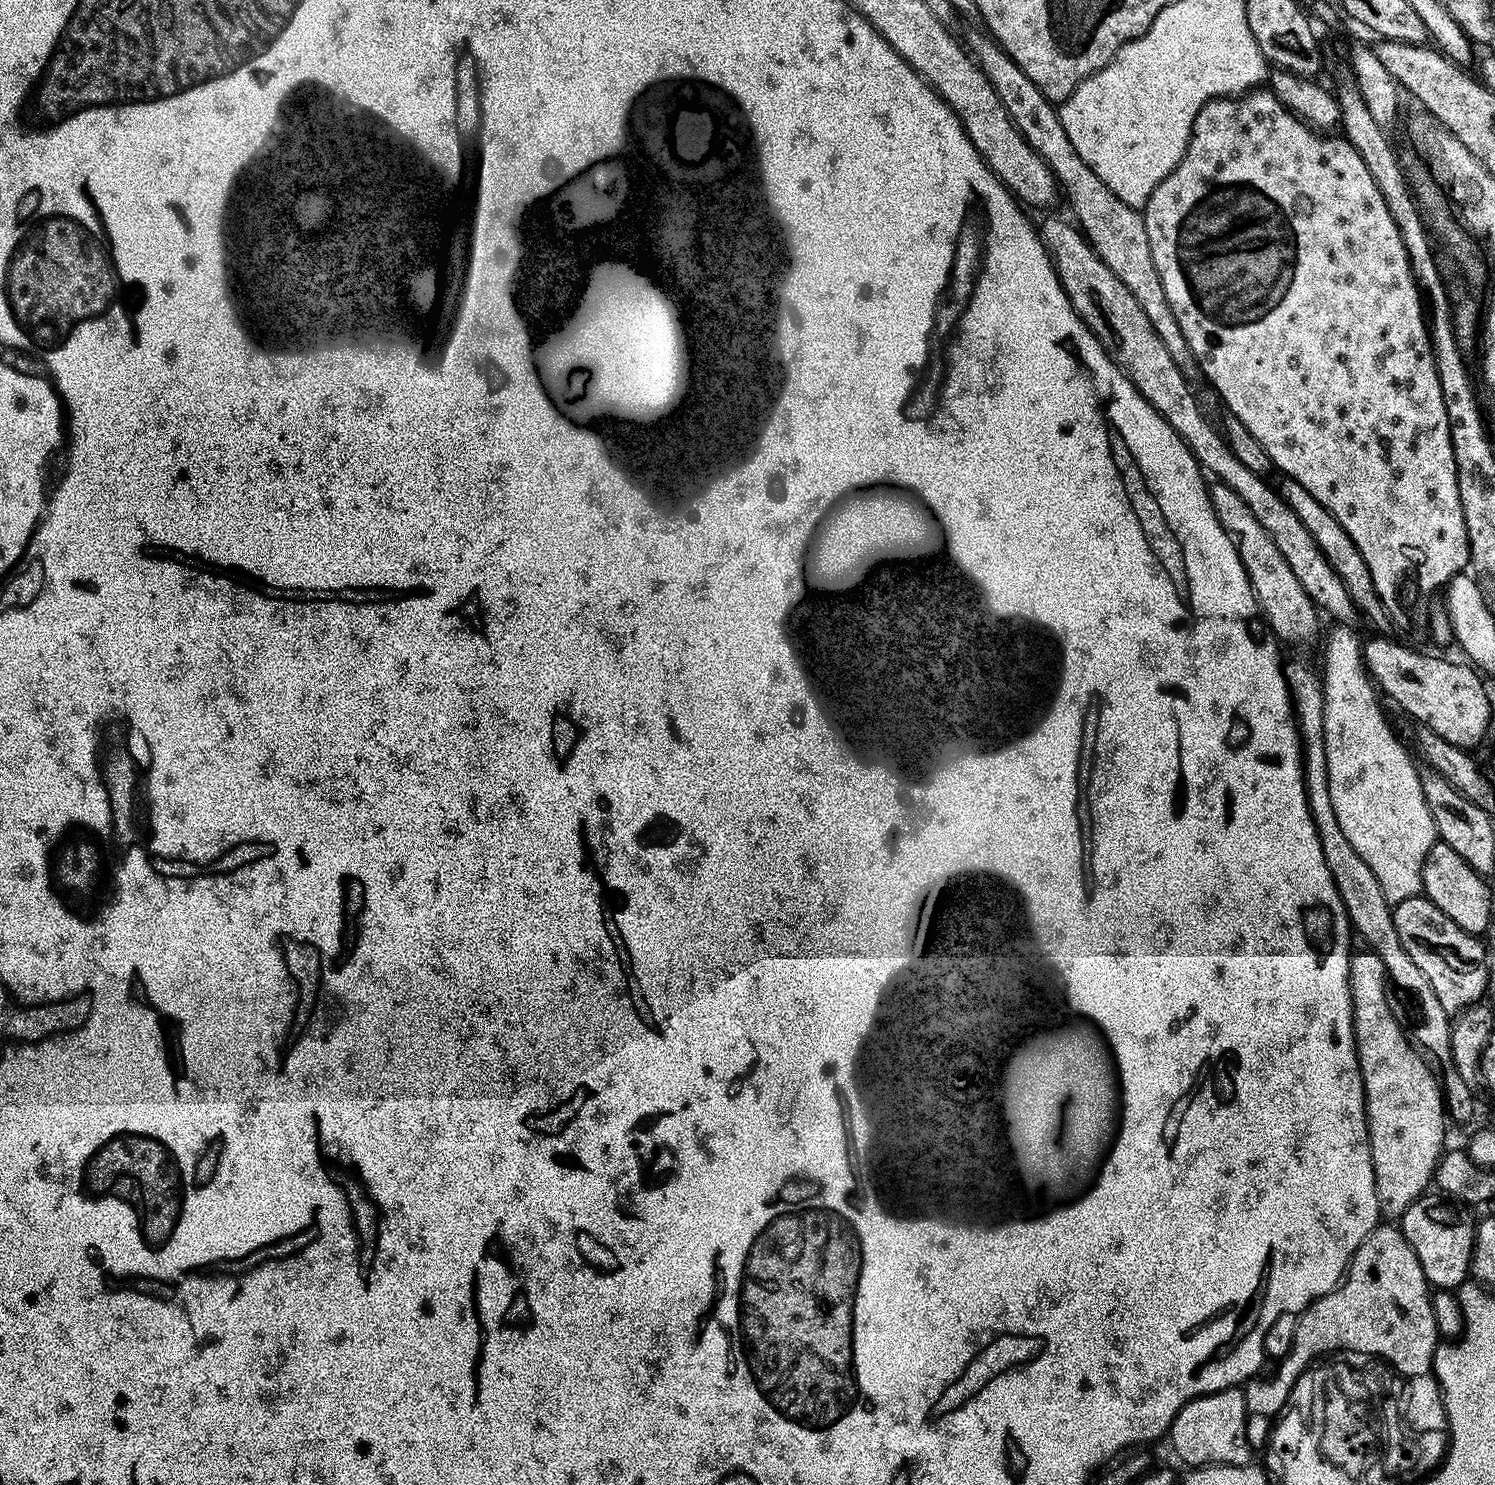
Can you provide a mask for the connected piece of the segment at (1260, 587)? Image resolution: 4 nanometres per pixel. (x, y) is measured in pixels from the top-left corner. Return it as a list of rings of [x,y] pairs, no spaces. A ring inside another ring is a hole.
[[[1216,482],[1211,485],[1210,495],[1212,509],[1218,522],[1222,522],[1222,526],[1232,537],[1234,546],[1238,550],[1240,561],[1250,578],[1250,586],[1254,590],[1256,603],[1267,627],[1283,643],[1284,640],[1288,644],[1310,643],[1320,632],[1321,613],[1310,598],[1310,594],[1306,594],[1306,590],[1302,590],[1298,578],[1294,578],[1294,573],[1290,571],[1286,558],[1282,558],[1278,546],[1274,546],[1274,538],[1270,538],[1270,534],[1266,534],[1262,522],[1258,522],[1258,518],[1254,518],[1250,506],[1246,506],[1246,502],[1242,502],[1242,498],[1238,498],[1238,494],[1234,494],[1234,490]]]

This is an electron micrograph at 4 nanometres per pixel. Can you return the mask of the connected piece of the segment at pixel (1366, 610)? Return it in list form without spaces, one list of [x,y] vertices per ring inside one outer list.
[[[1287,478],[1281,479],[1281,481],[1281,484],[1278,484],[1280,497],[1295,510],[1298,519],[1302,521],[1302,526],[1306,526],[1306,530],[1310,530],[1310,534],[1314,538],[1314,542],[1318,542],[1322,554],[1326,554],[1326,558],[1330,562],[1330,566],[1334,566],[1338,578],[1342,578],[1357,609],[1363,613],[1366,620],[1376,627],[1377,633],[1387,633],[1389,631],[1387,628],[1390,628],[1388,612],[1376,596],[1374,582],[1370,578],[1370,570],[1366,566],[1366,558],[1362,558],[1362,554],[1358,550],[1358,546],[1354,546],[1350,534],[1346,534],[1346,530],[1342,530],[1338,518],[1334,518],[1334,514],[1330,514],[1330,510],[1326,510],[1326,506],[1322,506],[1322,502],[1318,502],[1318,498],[1314,498],[1314,494],[1310,494],[1306,490],[1306,486]]]

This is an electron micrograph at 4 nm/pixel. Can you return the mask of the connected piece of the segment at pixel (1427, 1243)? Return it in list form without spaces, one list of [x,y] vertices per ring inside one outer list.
[[[1425,1194],[1415,1200],[1404,1211],[1398,1227],[1418,1254],[1429,1285],[1438,1290],[1456,1290],[1467,1281],[1471,1273],[1476,1224],[1466,1213],[1469,1211],[1463,1210],[1455,1201],[1440,1194],[1432,1195]]]

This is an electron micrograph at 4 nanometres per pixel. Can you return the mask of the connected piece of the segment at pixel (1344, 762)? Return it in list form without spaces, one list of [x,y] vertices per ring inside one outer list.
[[[1336,622],[1331,627],[1328,640],[1332,645],[1324,652],[1324,668],[1322,667],[1324,698],[1325,701],[1332,702],[1341,696],[1345,704],[1344,712],[1348,717],[1339,720],[1339,710],[1332,707],[1327,709],[1324,717],[1324,745],[1328,763],[1330,802],[1334,802],[1334,814],[1338,817],[1338,826],[1342,826],[1342,834],[1346,834],[1350,846],[1358,850],[1362,862],[1366,862],[1366,866],[1374,870],[1382,886],[1382,894],[1386,894],[1390,902],[1399,902],[1421,891],[1424,859],[1438,840],[1434,818],[1422,794],[1420,772],[1418,767],[1416,768],[1417,761],[1415,759],[1412,761],[1408,757],[1407,750],[1392,733],[1392,728],[1388,725],[1379,702],[1376,701],[1378,689],[1364,666],[1362,636],[1356,633],[1357,629],[1351,624]]]

